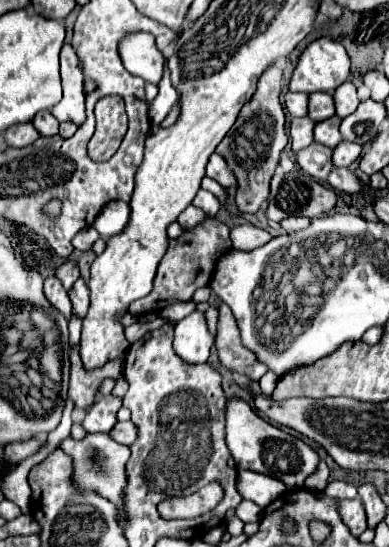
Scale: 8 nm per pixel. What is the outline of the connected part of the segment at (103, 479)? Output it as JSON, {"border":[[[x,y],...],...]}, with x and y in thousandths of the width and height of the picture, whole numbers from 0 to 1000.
{"border":[[[247,790],[221,793],[211,804],[190,804],[175,797],[154,808],[154,823],[185,837],[190,892],[211,892],[211,899],[252,899],[252,907],[293,918],[303,929],[303,958],[314,958],[314,969],[324,969],[324,929],[314,907],[324,892],[324,845],[334,841],[334,819],[288,804],[283,793]]]}

